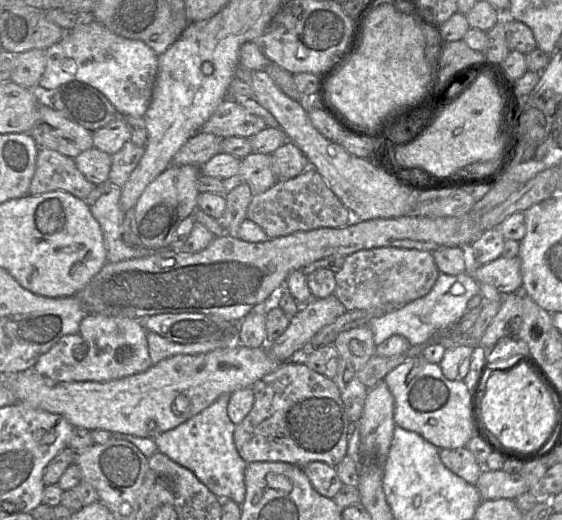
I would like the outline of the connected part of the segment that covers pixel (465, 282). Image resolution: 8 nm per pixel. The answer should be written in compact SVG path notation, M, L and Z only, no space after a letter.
M439 272L438 278L428 294L407 303L401 309L372 318L367 325L373 333L376 346L393 335L405 337L410 346L425 343L442 343L446 347L478 345L479 341L472 340L469 331L460 334L452 330L454 324L465 314L467 302L478 293L480 293L479 283L471 272L463 272L458 275Z

